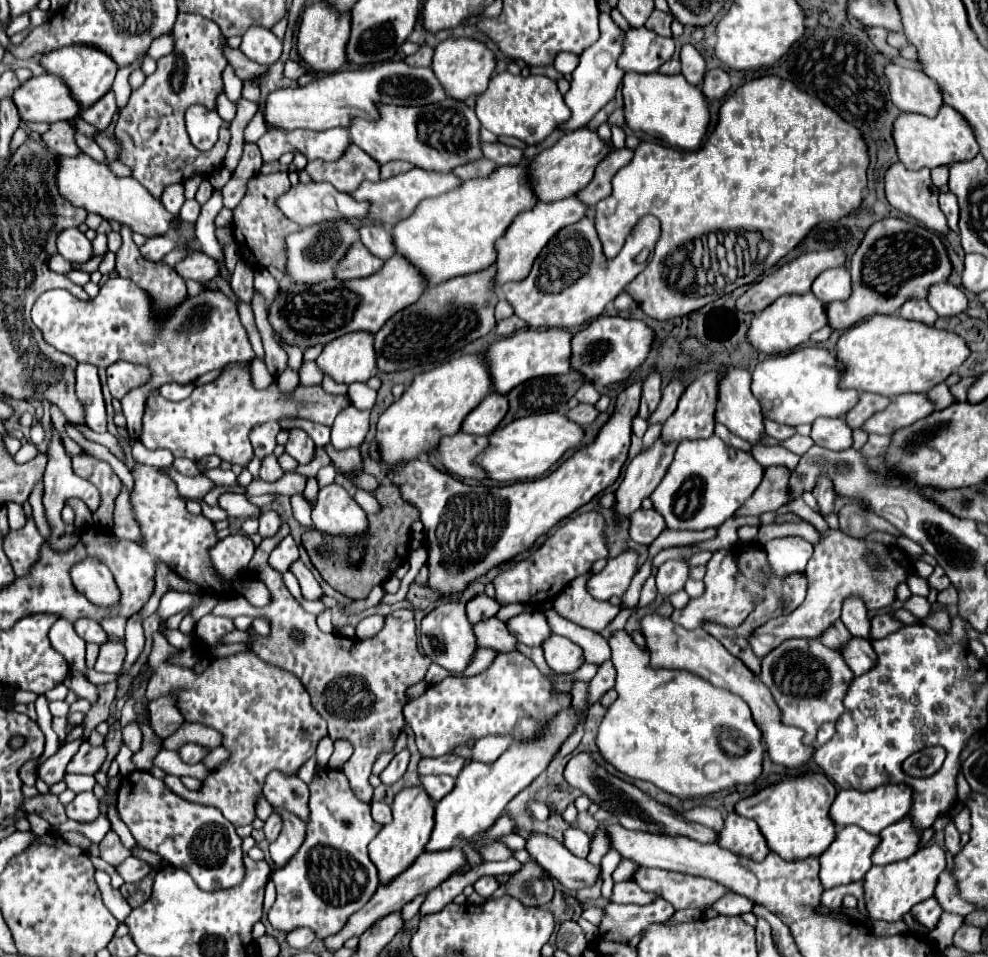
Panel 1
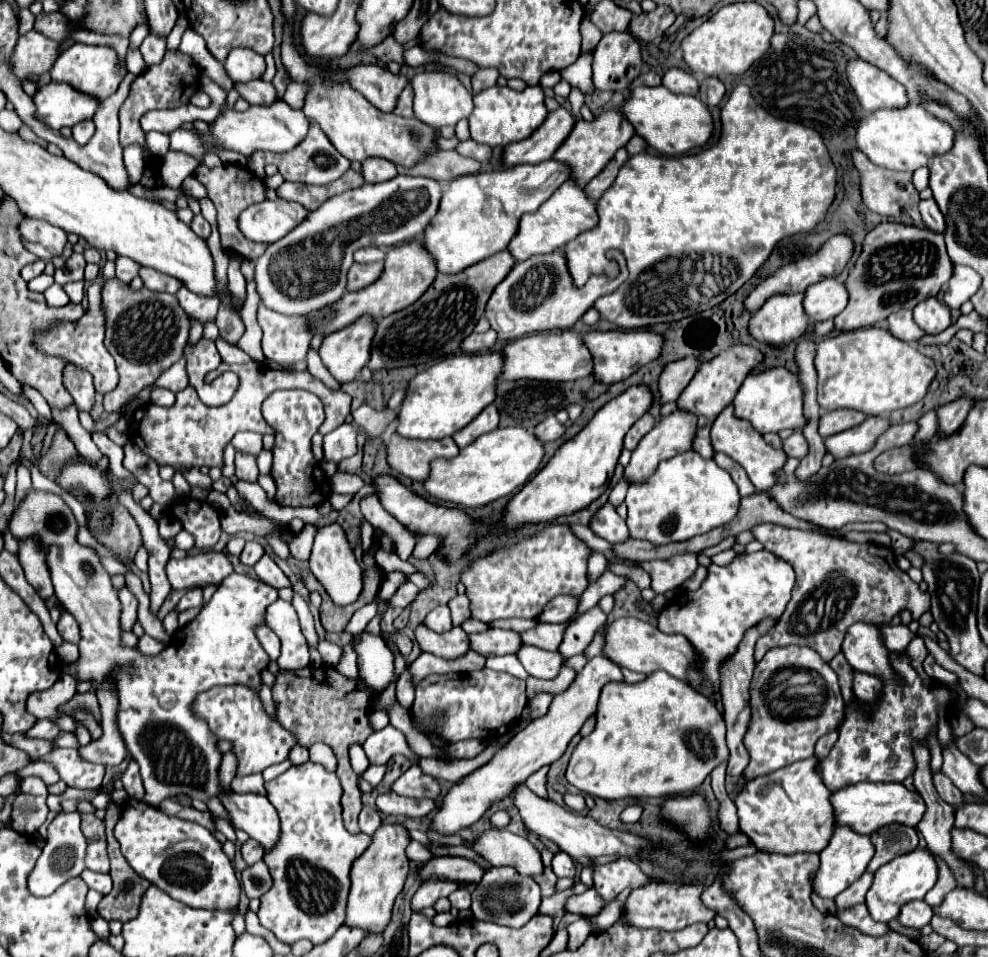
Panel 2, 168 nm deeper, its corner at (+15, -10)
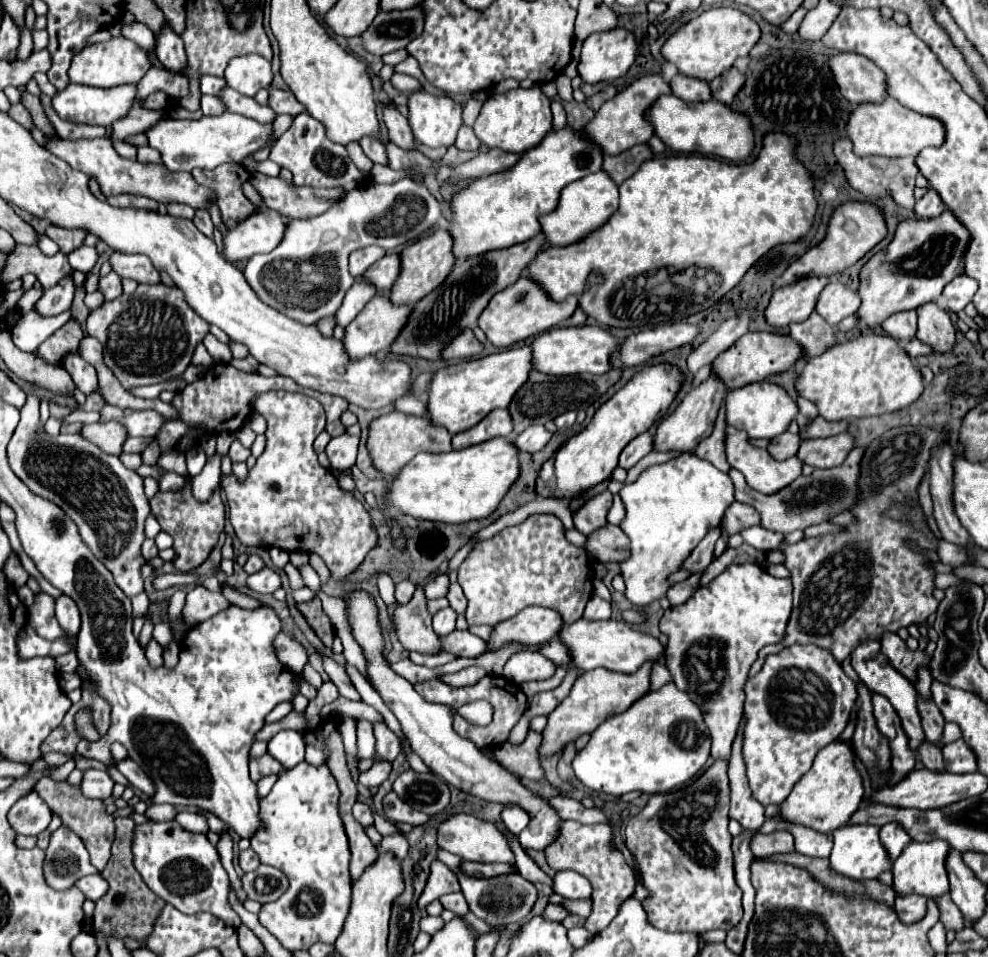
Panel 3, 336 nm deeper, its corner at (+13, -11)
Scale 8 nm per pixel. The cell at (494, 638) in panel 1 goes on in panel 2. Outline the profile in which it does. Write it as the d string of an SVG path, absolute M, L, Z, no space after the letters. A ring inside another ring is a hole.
M418 624L414 628L414 636L416 636L416 642L422 652L430 652L430 654L446 658L446 660L458 658L468 652L468 634L458 626L444 634L436 634L436 632L428 630L428 626Z

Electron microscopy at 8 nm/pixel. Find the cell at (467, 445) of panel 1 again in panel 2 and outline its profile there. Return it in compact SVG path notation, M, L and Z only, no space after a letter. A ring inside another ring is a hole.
M392 434L386 446L386 462L392 470L412 480L424 480L430 472L430 460L434 458L454 458L458 446L452 438L442 440L408 440Z

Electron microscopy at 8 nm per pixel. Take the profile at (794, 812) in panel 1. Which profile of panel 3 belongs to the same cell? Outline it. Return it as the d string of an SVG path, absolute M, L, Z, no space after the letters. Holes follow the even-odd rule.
M834 741L818 751L810 771L794 785L792 793L780 803L780 821L788 825L804 825L818 833L832 833L846 825L854 811L858 811L864 797L864 783L854 767L850 743Z

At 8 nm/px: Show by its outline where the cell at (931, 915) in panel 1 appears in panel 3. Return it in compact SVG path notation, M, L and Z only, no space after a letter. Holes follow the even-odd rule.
M896 897L894 911L902 923L916 923L926 915L926 897Z

